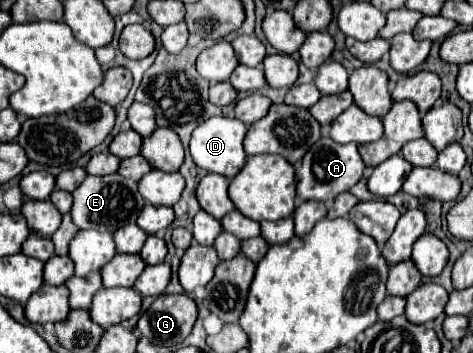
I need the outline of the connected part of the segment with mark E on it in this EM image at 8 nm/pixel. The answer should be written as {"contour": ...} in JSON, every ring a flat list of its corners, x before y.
{"contour":[[111,173,103,177,87,175,85,181,73,191,71,217,79,229,97,229,97,231,115,233,119,227,135,223,143,205,145,205,145,199,137,191,135,181,123,179,119,173]]}

